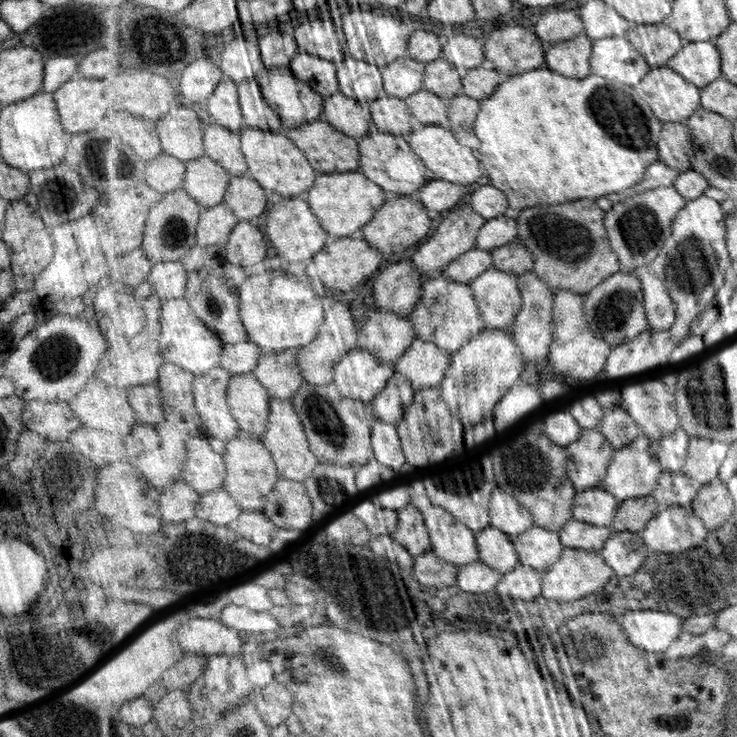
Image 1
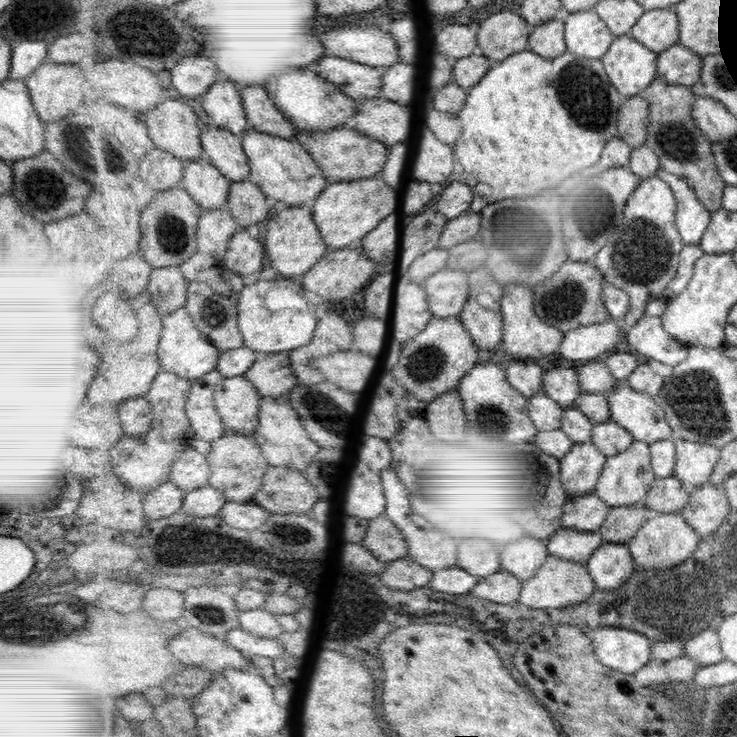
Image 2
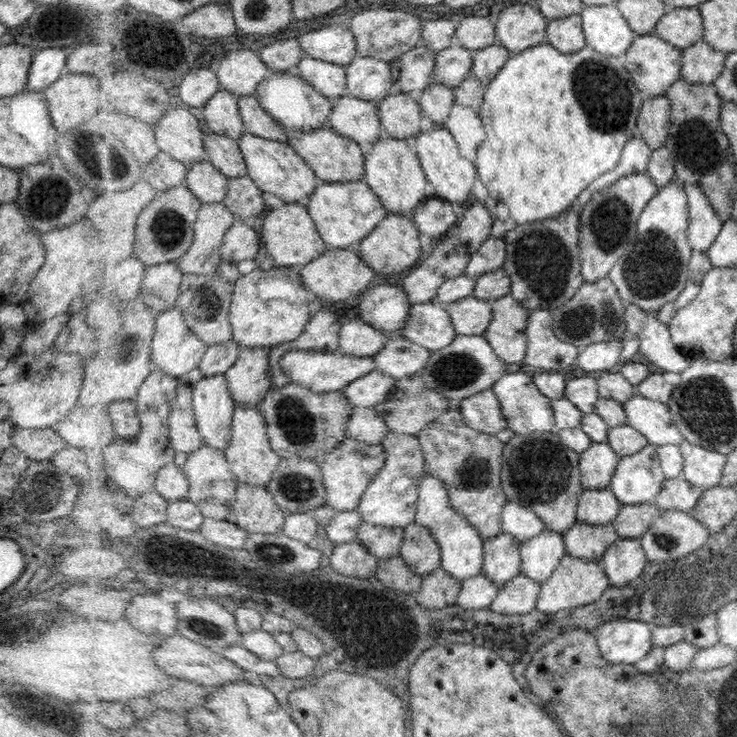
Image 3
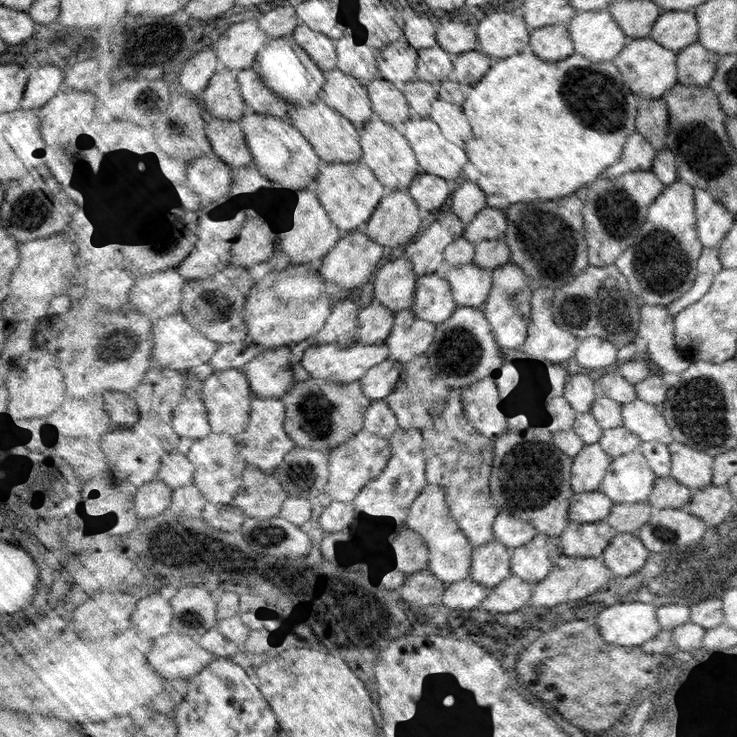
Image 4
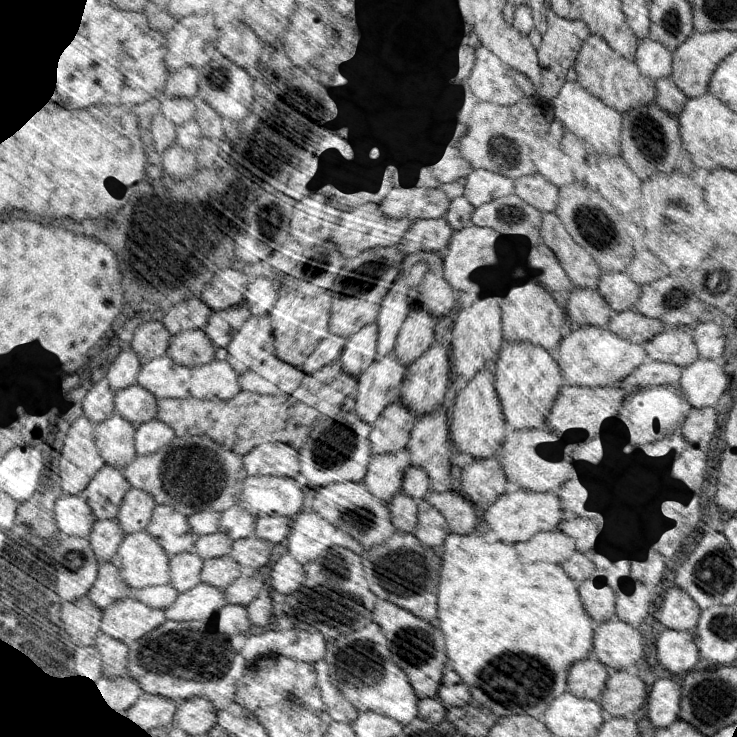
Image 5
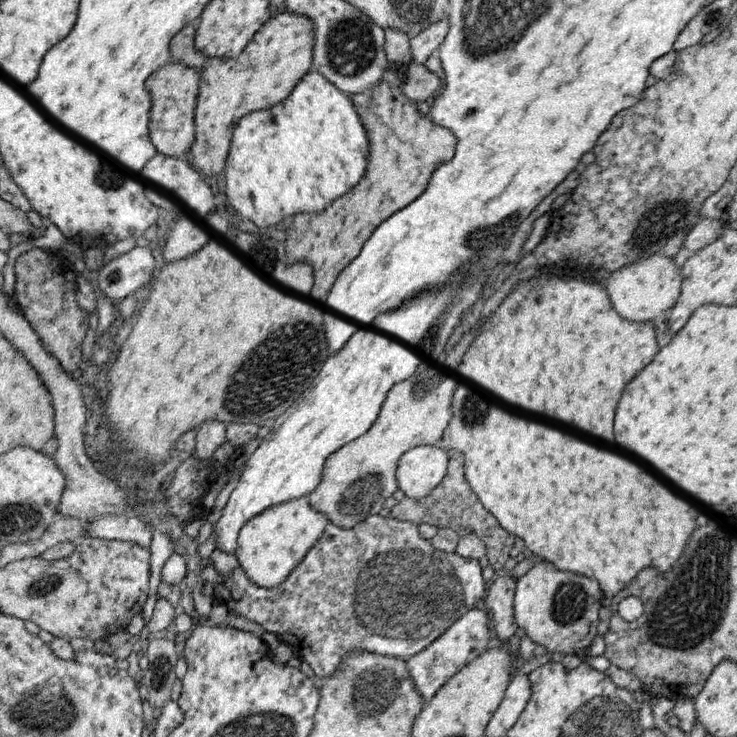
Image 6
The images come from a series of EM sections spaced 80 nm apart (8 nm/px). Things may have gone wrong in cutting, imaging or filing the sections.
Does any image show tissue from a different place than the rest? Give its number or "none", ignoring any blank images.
6

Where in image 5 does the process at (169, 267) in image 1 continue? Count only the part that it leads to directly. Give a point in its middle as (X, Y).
(537, 192)

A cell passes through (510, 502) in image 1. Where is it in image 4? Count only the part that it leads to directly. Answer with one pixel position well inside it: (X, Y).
(517, 533)

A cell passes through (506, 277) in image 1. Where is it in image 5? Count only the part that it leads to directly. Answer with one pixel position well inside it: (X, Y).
(384, 475)

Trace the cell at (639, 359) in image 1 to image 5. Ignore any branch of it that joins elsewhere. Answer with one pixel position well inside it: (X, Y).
(288, 576)

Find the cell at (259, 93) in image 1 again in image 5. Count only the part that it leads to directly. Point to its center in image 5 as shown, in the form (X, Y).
(651, 374)

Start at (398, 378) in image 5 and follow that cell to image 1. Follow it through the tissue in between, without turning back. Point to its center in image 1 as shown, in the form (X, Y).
(424, 365)

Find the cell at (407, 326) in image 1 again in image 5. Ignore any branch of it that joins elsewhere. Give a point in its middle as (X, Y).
(414, 339)

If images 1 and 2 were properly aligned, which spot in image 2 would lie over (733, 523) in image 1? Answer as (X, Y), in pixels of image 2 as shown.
(725, 530)

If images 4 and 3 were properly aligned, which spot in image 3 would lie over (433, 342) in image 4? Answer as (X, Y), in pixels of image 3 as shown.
(426, 362)

